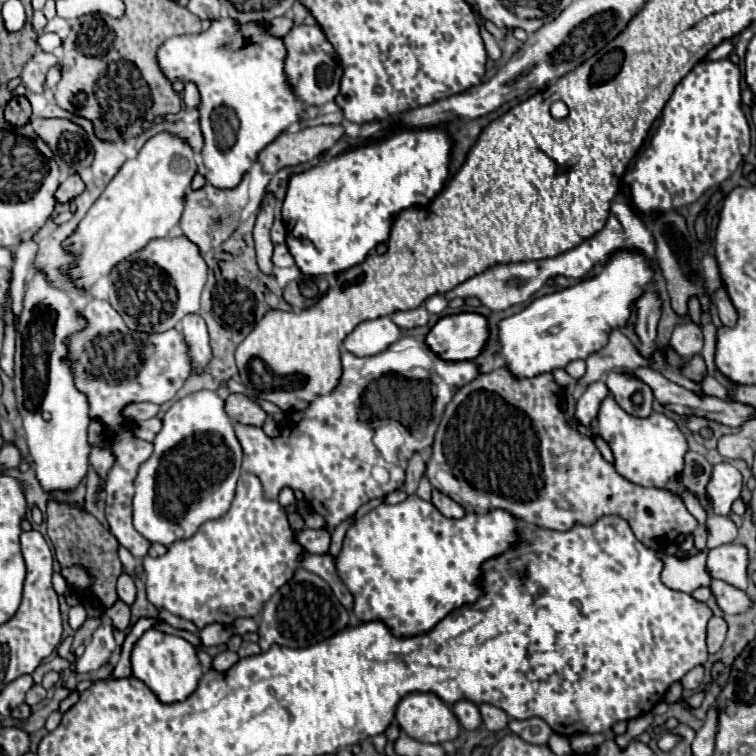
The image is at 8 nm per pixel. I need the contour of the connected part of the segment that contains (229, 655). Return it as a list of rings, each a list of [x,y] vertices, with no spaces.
[[[224,651],[224,653],[218,653],[212,661],[212,669],[216,671],[228,671],[234,663],[238,661],[238,655],[232,653],[232,651]]]

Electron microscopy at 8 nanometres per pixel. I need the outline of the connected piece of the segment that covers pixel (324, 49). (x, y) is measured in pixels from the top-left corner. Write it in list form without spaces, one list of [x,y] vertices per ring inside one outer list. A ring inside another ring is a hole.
[[[298,25],[284,37],[284,43],[288,49],[284,71],[292,83],[296,97],[306,105],[324,105],[334,101],[336,93],[340,93],[342,67],[336,57],[336,49],[332,49],[332,43],[324,37],[320,25]]]

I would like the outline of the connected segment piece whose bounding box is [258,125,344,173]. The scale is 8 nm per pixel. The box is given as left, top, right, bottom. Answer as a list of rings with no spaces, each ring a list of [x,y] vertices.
[[[318,125],[302,129],[298,133],[282,133],[276,137],[276,141],[260,151],[258,163],[262,165],[264,173],[278,173],[284,167],[316,159],[332,145],[336,145],[342,135],[342,125]]]

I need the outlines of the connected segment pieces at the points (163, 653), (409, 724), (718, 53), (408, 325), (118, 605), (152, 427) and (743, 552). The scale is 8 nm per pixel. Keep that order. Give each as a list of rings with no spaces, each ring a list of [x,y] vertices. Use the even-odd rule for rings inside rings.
[[[148,629],[132,649],[132,675],[140,679],[162,703],[184,701],[198,685],[202,677],[202,665],[196,657],[196,649],[182,637],[166,635],[156,629]]]
[[[410,693],[396,707],[400,729],[424,743],[444,743],[460,733],[458,719],[452,709],[434,693]]]
[[[724,41],[724,43],[720,43],[718,47],[714,47],[714,49],[708,53],[708,59],[710,59],[710,61],[716,61],[716,59],[726,59],[726,57],[732,53],[732,49],[734,49],[732,41]]]
[[[416,307],[410,311],[398,311],[392,315],[392,321],[400,327],[400,329],[412,329],[412,327],[422,327],[428,325],[428,311],[424,307]]]
[[[116,601],[110,609],[106,609],[106,615],[112,621],[112,627],[118,631],[126,631],[130,627],[130,607],[122,601]]]
[[[152,417],[148,421],[136,423],[134,425],[134,435],[140,437],[140,439],[144,439],[144,441],[152,441],[160,429],[162,429],[162,421],[158,417]]]
[[[738,543],[720,545],[708,551],[708,571],[712,577],[722,579],[738,589],[746,589],[748,585],[748,549]]]

